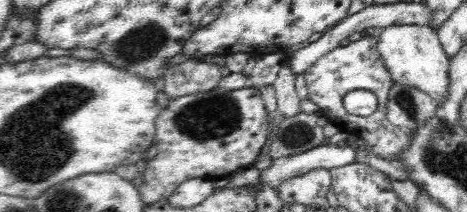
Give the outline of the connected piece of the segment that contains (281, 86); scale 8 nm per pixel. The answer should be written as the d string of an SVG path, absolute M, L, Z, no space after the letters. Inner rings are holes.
M289 60L281 63L279 74L272 84L275 90L278 111L276 114L286 114L287 116L298 113L300 98L295 89L296 73L292 70Z

